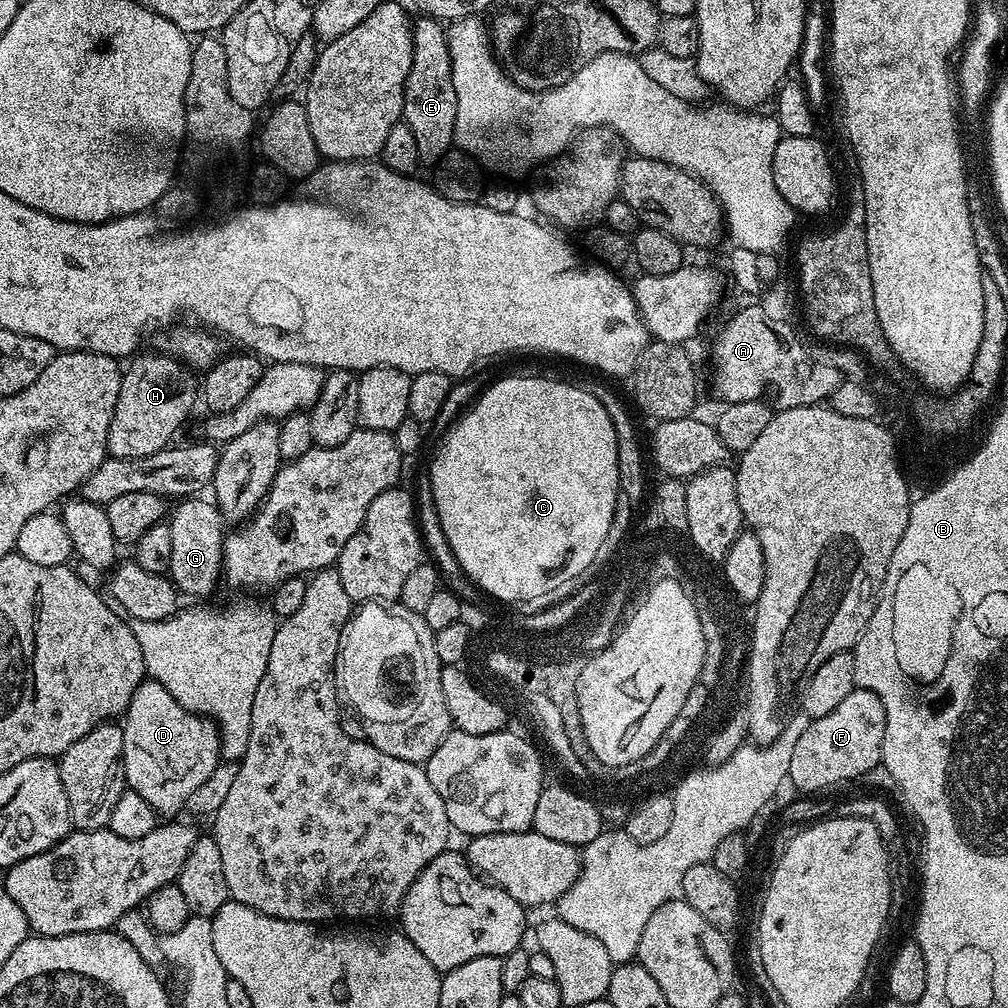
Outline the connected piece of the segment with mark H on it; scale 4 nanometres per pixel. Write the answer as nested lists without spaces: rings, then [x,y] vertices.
[[[160,352],[140,355],[131,357],[132,365],[125,367],[120,377],[118,402],[108,435],[108,456],[114,459],[143,458],[169,447],[180,424],[187,422],[192,407],[198,404],[198,380],[192,377],[193,369],[185,361]]]

